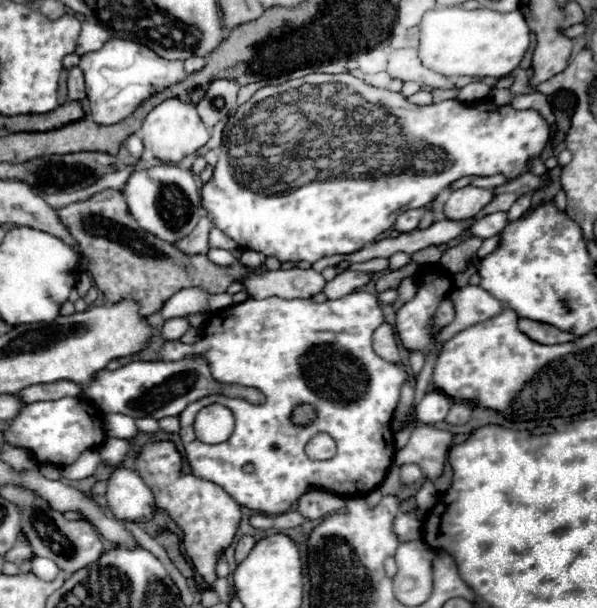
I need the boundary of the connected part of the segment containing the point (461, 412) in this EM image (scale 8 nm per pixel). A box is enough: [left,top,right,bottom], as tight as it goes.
[447,403,471,425]

